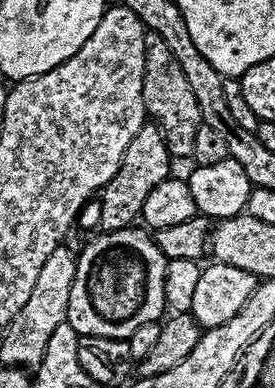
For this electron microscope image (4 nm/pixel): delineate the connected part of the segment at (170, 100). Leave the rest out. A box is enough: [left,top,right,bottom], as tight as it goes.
[143,32,203,158]

